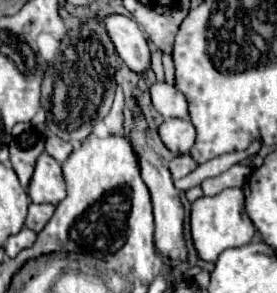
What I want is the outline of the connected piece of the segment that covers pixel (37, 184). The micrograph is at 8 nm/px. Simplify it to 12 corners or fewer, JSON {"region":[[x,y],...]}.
{"region":[[48,153],[36,161],[28,195],[58,205],[66,197],[62,167]]}

